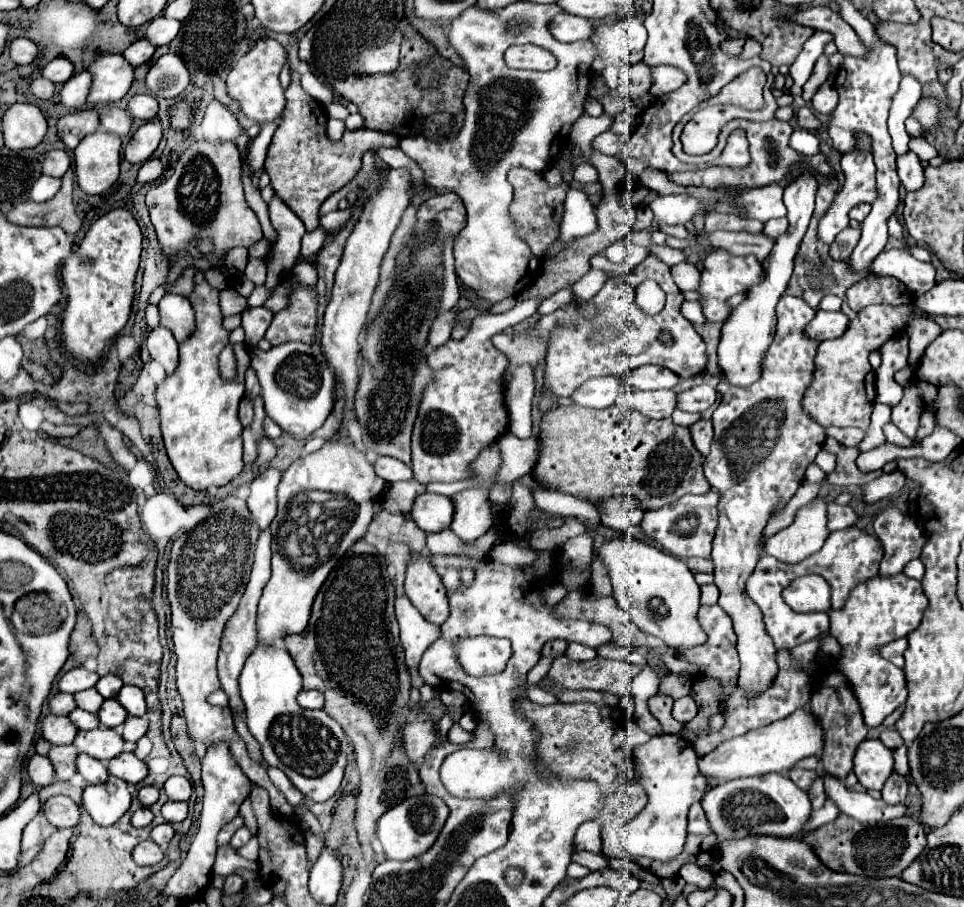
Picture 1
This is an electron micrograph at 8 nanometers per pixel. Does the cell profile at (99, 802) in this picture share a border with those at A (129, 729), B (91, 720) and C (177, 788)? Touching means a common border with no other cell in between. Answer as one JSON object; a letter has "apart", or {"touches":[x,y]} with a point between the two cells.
{"A":"apart","B":"apart","C":"apart"}

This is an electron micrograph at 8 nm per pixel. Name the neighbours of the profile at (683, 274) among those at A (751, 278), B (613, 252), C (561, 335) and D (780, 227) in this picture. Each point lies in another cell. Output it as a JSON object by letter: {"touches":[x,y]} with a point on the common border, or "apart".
{"A":{"touches":[698,281]},"B":"apart","C":{"touches":[674,281]},"D":"apart"}

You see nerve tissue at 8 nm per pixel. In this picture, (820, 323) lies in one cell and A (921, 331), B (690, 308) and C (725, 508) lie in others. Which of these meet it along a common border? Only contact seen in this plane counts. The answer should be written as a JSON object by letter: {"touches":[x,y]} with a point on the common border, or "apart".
{"A":"apart","B":"apart","C":{"touches":[806,326]}}

